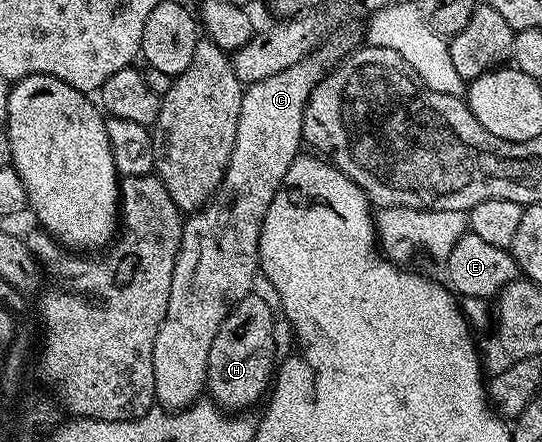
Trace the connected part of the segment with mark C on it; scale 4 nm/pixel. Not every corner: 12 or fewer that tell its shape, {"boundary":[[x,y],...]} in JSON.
{"boundary":[[319,49],[245,88],[226,176],[182,224],[154,397],[206,391],[220,325],[303,150]]}

